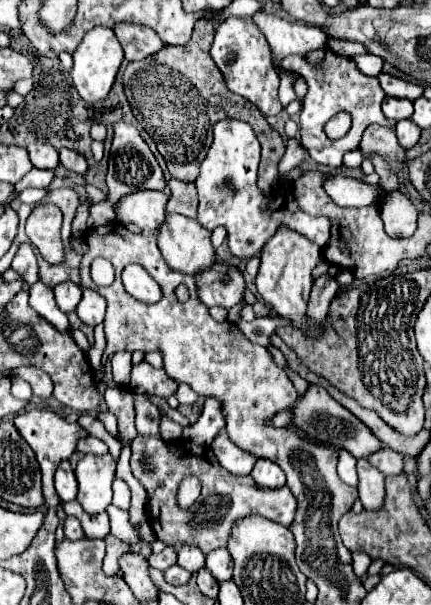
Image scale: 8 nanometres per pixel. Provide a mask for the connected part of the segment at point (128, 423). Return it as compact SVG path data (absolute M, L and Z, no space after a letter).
M117 387L117 389L105 389L103 393L107 407L111 413L119 419L119 435L123 441L131 441L137 431L135 431L135 407L133 407L133 393L127 387Z

